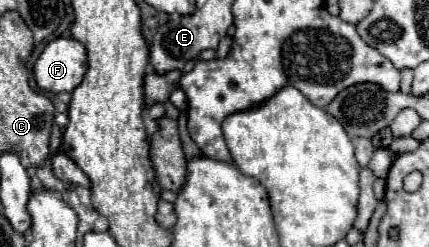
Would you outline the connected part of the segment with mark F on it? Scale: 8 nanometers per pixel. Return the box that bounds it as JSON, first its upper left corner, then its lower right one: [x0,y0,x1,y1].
[35,37,87,93]

